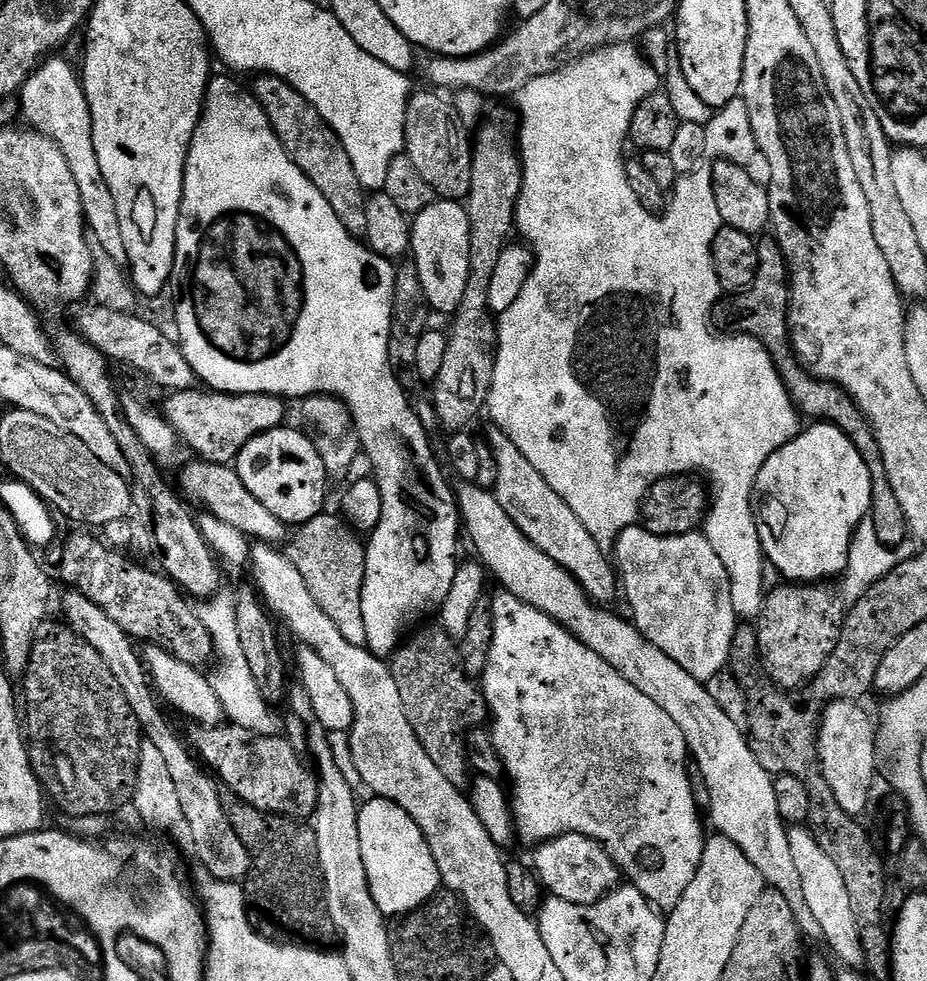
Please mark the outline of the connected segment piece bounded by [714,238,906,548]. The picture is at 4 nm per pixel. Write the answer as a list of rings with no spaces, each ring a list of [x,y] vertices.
[[[775,238],[763,240],[764,239],[761,239],[756,246],[758,250],[758,270],[756,271],[754,282],[749,288],[745,288],[743,292],[733,295],[731,298],[721,299],[720,303],[717,304],[714,309],[715,327],[724,334],[753,336],[756,340],[760,340],[762,346],[770,354],[770,358],[778,370],[778,374],[784,377],[784,382],[788,385],[790,398],[801,417],[808,418],[808,416],[813,416],[811,418],[813,421],[827,422],[836,428],[841,428],[850,438],[850,442],[854,442],[858,454],[862,454],[862,462],[866,462],[866,466],[870,470],[870,478],[872,479],[872,511],[870,515],[873,518],[876,534],[886,547],[893,548],[894,546],[898,546],[906,539],[906,525],[904,523],[904,515],[902,514],[902,506],[898,506],[898,498],[894,498],[894,490],[888,484],[886,466],[882,462],[882,450],[878,446],[876,435],[872,433],[868,419],[864,417],[860,407],[850,399],[848,393],[843,392],[839,386],[830,383],[829,380],[817,380],[816,377],[801,364],[800,359],[796,357],[796,351],[790,347],[790,337],[788,335],[788,267],[786,266],[786,258],[782,254],[780,244]]]

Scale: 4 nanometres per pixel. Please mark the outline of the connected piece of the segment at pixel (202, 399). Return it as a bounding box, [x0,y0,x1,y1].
[162,392,285,465]

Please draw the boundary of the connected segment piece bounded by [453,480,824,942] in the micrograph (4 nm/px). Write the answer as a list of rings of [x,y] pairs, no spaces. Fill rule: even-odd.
[[[461,480],[453,485],[453,491],[465,533],[467,536],[469,534],[476,548],[477,559],[502,582],[501,587],[558,621],[608,665],[622,672],[624,680],[652,698],[678,723],[693,761],[706,778],[707,790],[710,791],[707,807],[715,826],[713,829],[739,846],[762,874],[765,885],[782,894],[793,911],[801,935],[809,941],[823,941],[822,926],[818,926],[811,907],[806,903],[802,878],[791,857],[788,828],[775,801],[773,775],[758,762],[745,731],[719,709],[718,702],[710,696],[703,681],[688,674],[678,662],[663,654],[629,619],[616,616],[610,612],[611,609],[589,599],[578,581],[564,567],[538,550],[522,534],[514,525],[514,520],[502,509],[493,491],[483,489],[476,482]]]

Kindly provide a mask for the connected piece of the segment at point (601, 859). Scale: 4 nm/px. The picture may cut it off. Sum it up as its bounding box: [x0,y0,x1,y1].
[534,834,622,904]

